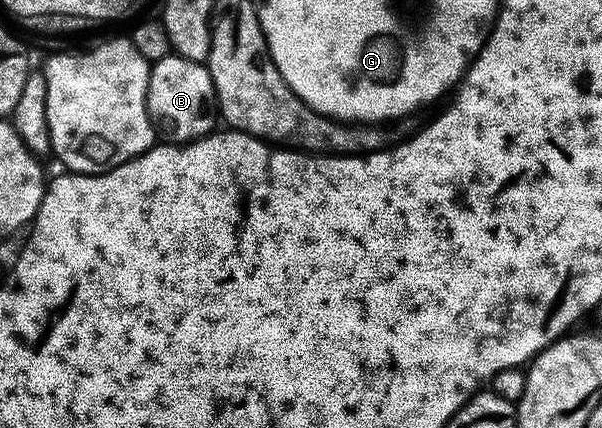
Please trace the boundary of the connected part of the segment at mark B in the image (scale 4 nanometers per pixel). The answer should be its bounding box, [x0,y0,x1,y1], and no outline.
[146,53,216,144]

